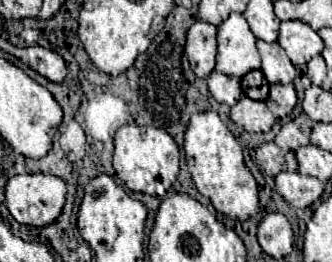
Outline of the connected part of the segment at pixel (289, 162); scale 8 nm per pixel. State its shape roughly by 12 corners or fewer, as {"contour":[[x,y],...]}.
{"contour":[[258,146],[256,164],[268,176],[298,166],[292,150]]}

